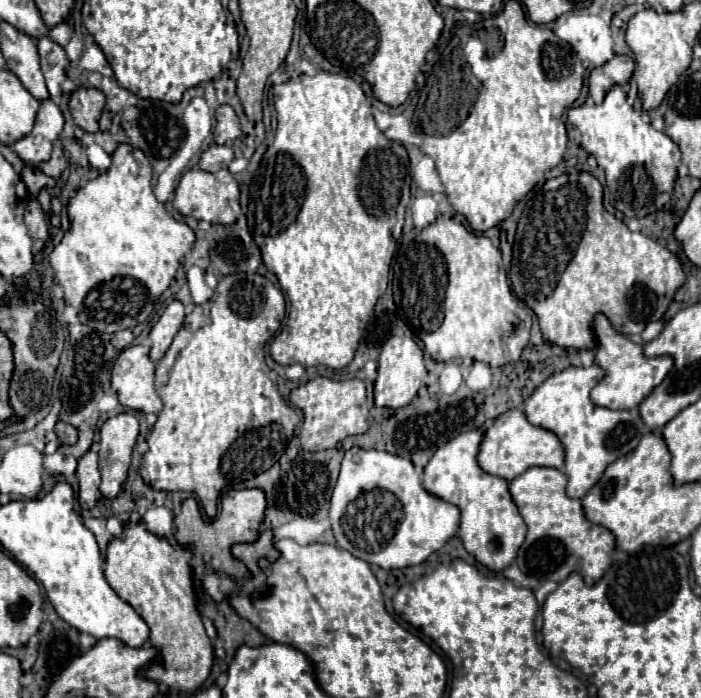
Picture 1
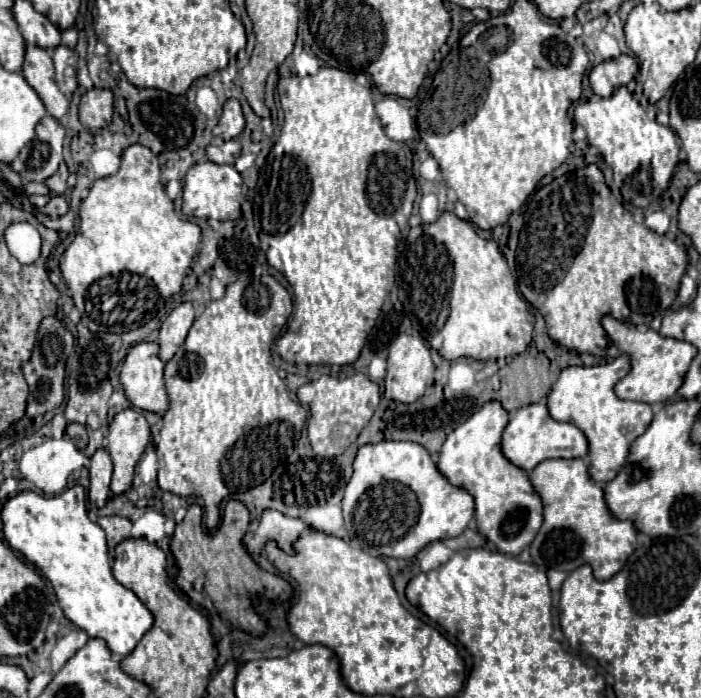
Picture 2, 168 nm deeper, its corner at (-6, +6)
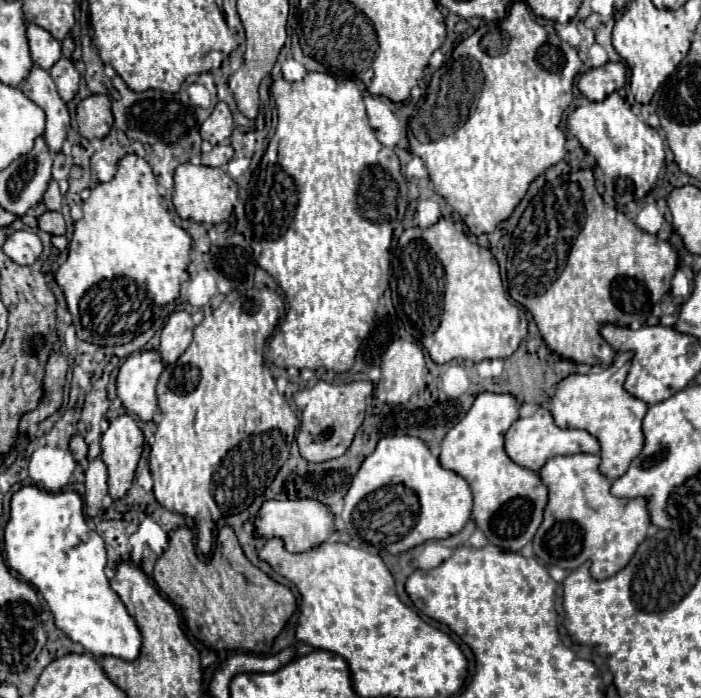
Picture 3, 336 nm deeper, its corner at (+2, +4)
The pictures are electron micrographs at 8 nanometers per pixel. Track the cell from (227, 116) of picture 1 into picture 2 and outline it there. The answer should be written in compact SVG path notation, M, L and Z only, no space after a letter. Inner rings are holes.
M228 99L224 103L222 117L220 117L218 125L214 127L214 135L228 141L228 139L238 137L242 133L242 129L244 129L244 115L240 109L240 103L236 99Z

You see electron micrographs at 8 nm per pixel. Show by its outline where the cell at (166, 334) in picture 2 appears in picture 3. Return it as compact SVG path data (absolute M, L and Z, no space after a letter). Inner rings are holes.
M176 311L170 315L166 327L162 329L160 355L164 363L174 363L190 345L194 331L194 321L188 311Z

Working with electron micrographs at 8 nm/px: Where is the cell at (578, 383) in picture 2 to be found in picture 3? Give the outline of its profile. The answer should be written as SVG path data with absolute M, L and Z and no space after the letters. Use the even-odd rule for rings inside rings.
M630 351L618 353L616 361L602 371L592 371L588 375L576 373L566 377L558 385L558 391L552 397L552 405L550 405L550 411L558 427L584 429L600 441L600 447L602 447L600 471L612 481L628 471L632 459L638 457L644 447L642 419L646 415L648 405L624 389L624 381L630 371L632 357L634 355Z

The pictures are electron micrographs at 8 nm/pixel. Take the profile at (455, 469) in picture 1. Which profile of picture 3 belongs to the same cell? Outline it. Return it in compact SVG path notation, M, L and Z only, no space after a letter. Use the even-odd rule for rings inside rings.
M480 393L466 413L442 441L440 463L464 477L474 495L472 519L492 545L520 551L538 531L548 503L548 489L540 475L516 465L504 451L504 431L520 417L520 405L510 393Z

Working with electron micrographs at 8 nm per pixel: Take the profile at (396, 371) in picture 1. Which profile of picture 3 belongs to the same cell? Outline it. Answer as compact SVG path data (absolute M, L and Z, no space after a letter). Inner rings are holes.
M398 339L382 355L382 379L376 387L376 397L382 403L408 403L418 393L418 385L426 375L424 351L418 343Z

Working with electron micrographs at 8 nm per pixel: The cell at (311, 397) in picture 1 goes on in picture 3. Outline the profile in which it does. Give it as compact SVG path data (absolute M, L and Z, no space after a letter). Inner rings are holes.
M318 381L312 389L302 389L294 393L294 403L302 413L302 423L298 431L298 447L306 461L322 463L334 457L340 457L350 447L358 427L364 421L366 399L372 395L372 383L354 381L346 385L332 385Z

